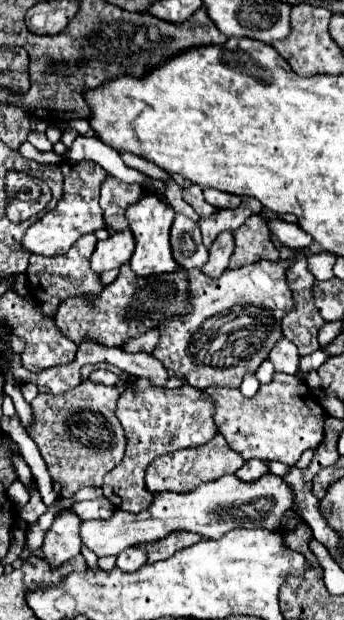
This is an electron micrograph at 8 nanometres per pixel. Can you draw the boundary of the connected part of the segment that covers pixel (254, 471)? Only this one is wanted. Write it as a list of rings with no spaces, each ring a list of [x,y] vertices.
[[[247,460],[237,472],[235,476],[243,482],[255,482],[259,478],[263,478],[265,474],[269,474],[269,468],[267,468],[267,462],[261,462],[261,460]]]

